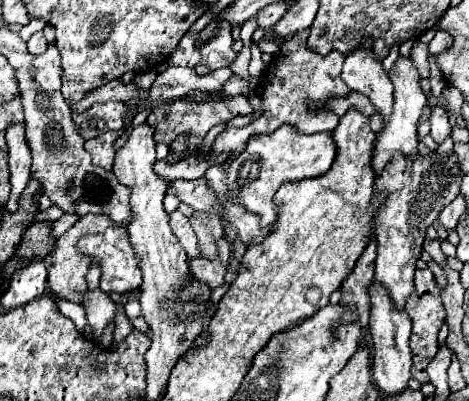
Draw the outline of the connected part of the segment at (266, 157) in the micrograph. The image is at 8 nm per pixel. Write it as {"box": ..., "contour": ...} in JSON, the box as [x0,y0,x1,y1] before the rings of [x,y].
{"box":[205,125,335,225],"contour":[[[283,125],[271,135],[251,137],[245,151],[235,161],[231,161],[229,169],[223,169],[223,165],[211,165],[205,173],[205,179],[209,179],[209,185],[221,199],[227,199],[227,189],[235,189],[235,201],[241,201],[245,209],[253,209],[253,213],[261,217],[261,225],[271,225],[277,221],[277,211],[273,203],[273,195],[277,193],[277,189],[285,181],[301,181],[323,175],[331,169],[335,155],[335,141],[329,133],[301,135],[295,127]]]}

